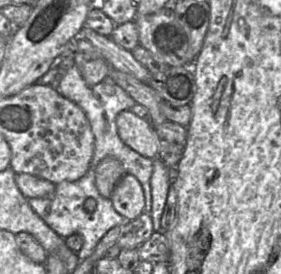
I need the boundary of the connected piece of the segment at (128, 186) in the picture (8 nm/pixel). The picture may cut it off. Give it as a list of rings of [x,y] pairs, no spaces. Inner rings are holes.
[[[125,173],[110,196],[114,209],[128,221],[139,217],[145,208],[145,196],[138,179]]]

